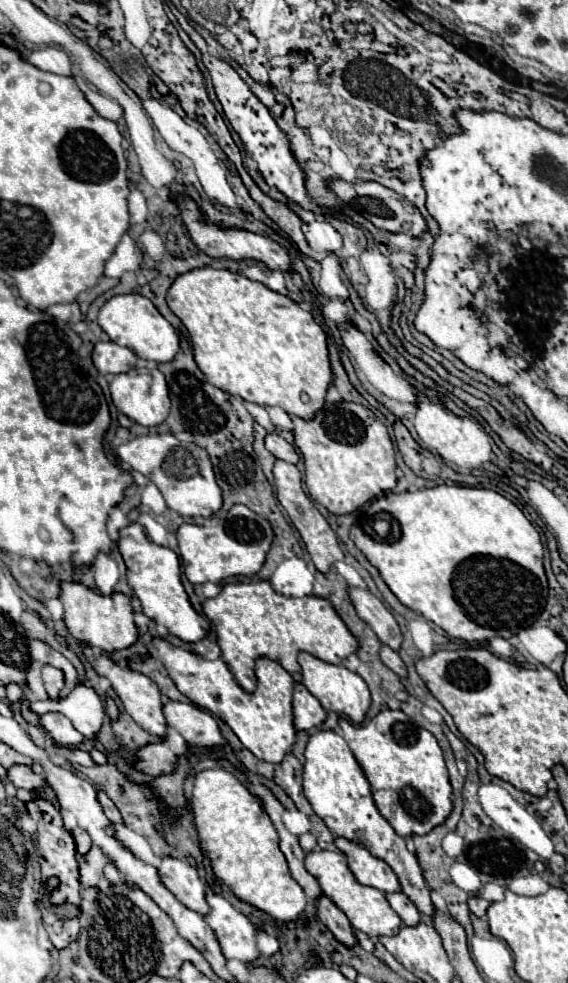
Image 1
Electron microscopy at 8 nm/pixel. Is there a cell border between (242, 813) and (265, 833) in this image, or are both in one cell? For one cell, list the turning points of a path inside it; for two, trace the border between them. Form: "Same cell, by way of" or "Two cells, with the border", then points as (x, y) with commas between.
Same cell, by way of (248, 814), (248, 824)

